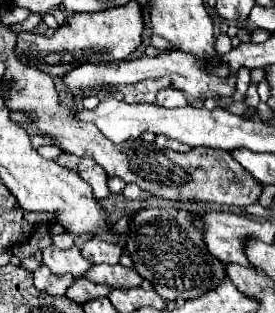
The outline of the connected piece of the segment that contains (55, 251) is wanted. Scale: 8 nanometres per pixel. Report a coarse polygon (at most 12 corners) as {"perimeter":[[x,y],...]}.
{"perimeter":[[76,246],[44,248],[42,262],[54,274],[80,278],[92,264]]}

